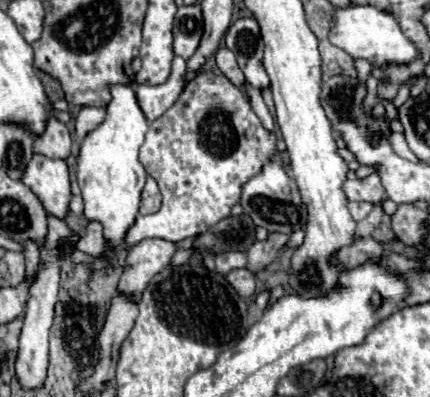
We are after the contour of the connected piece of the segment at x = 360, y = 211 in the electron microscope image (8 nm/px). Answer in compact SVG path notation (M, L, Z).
M350 201L348 209L350 209L354 221L362 221L372 211L372 203L354 203L354 201Z

